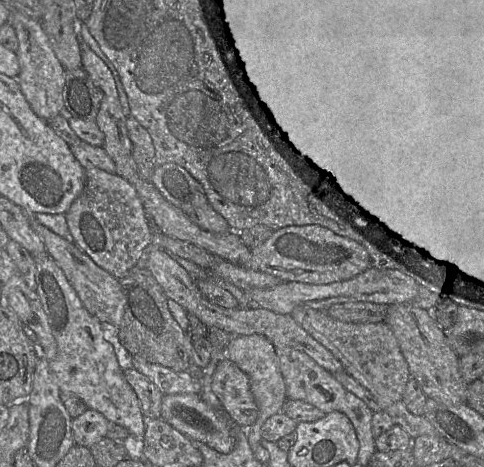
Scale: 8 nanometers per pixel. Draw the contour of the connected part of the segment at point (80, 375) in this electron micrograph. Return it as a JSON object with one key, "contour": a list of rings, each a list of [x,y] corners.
{"contour":[[[48,254],[45,257],[35,259],[36,271],[33,278],[33,288],[40,298],[56,341],[57,352],[55,357],[49,360],[49,365],[61,393],[76,395],[83,400],[88,409],[100,412],[111,424],[125,427],[133,439],[143,440],[146,427],[145,417],[136,393],[123,374],[123,369],[129,367],[126,366],[126,358],[123,358],[126,355],[120,354],[113,339],[108,337],[109,329],[106,330],[105,326],[86,310],[57,263]]]}

